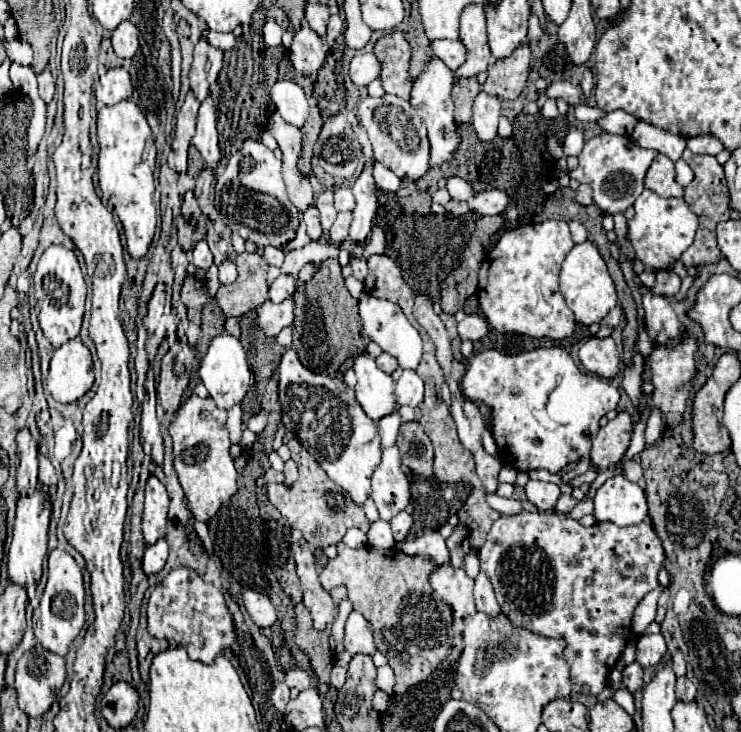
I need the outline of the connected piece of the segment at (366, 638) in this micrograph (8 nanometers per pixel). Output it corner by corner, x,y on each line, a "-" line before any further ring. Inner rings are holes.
351,612
345,626
345,650
351,654
375,654
375,642
373,642
373,628
371,622
359,614

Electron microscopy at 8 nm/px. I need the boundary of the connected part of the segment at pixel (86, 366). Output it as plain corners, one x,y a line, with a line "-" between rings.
81,338
69,340
55,350
47,376
49,394
63,404
77,402
93,386
93,360

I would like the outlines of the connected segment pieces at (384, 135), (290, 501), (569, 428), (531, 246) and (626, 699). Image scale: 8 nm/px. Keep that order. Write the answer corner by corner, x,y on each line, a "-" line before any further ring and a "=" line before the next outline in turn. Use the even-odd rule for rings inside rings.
385,94
383,98
365,98
359,104
359,120
367,130
375,160
389,170
393,170
399,178
419,180
429,170
429,140
427,130
411,104
403,98
=
297,438
289,440
287,446
291,450
291,458
295,460
295,464
299,468
299,478
291,486
269,482
265,488
267,488
269,502
281,512
281,516
289,522
289,526
299,528
303,532
305,540
313,548
321,548
321,550
331,544
339,544
341,538
345,536
345,532
353,526
367,532
371,522
367,520
363,508
353,504
349,494
345,494
345,490
341,490
335,482
331,482
327,478
327,474
321,470
321,466
315,462
315,458
299,444
=
559,346
535,348
517,356
483,350
473,356
463,378
463,394
469,400
481,400
491,406
491,432
503,462
521,472
543,468
551,474
559,474
563,482
571,482
589,470
591,442
597,436
599,420
609,410
615,410
619,402
619,392
609,380
583,374
573,358
-
573,460
579,460
577,468
563,474
561,468
=
563,220
525,224
505,232
485,256
479,270
479,304
497,332
517,332
531,338
563,340
573,334
575,318
559,294
559,270
573,248
569,226
=
621,688
621,690
617,690
615,694
613,694
613,700
619,704
619,706
623,706
625,708
625,712
627,714
635,714
635,704
633,704
633,696
625,690
625,688

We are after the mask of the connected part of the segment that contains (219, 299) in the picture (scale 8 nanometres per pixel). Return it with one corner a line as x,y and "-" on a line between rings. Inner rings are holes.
243,252
237,256
237,280
221,286
211,298
225,316
241,316
267,300
267,262
257,252

